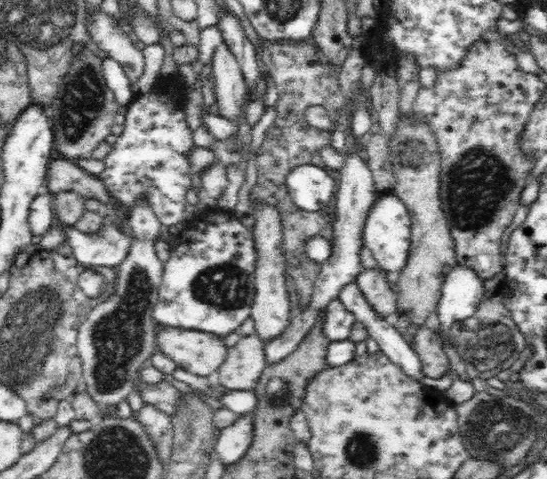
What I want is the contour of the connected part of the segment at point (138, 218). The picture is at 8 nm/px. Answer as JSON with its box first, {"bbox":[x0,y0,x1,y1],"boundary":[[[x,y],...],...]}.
{"bbox":[76,199,163,408],"boundary":[[[142,199],[130,212],[128,225],[131,227],[131,246],[123,262],[115,268],[114,292],[101,304],[91,309],[87,317],[79,325],[76,337],[76,348],[82,360],[82,371],[86,383],[86,393],[102,408],[115,406],[125,400],[138,382],[139,368],[145,360],[149,360],[157,352],[157,321],[153,318],[153,310],[158,301],[158,286],[163,280],[163,264],[155,253],[155,244],[163,226],[149,207],[147,199]]]}

